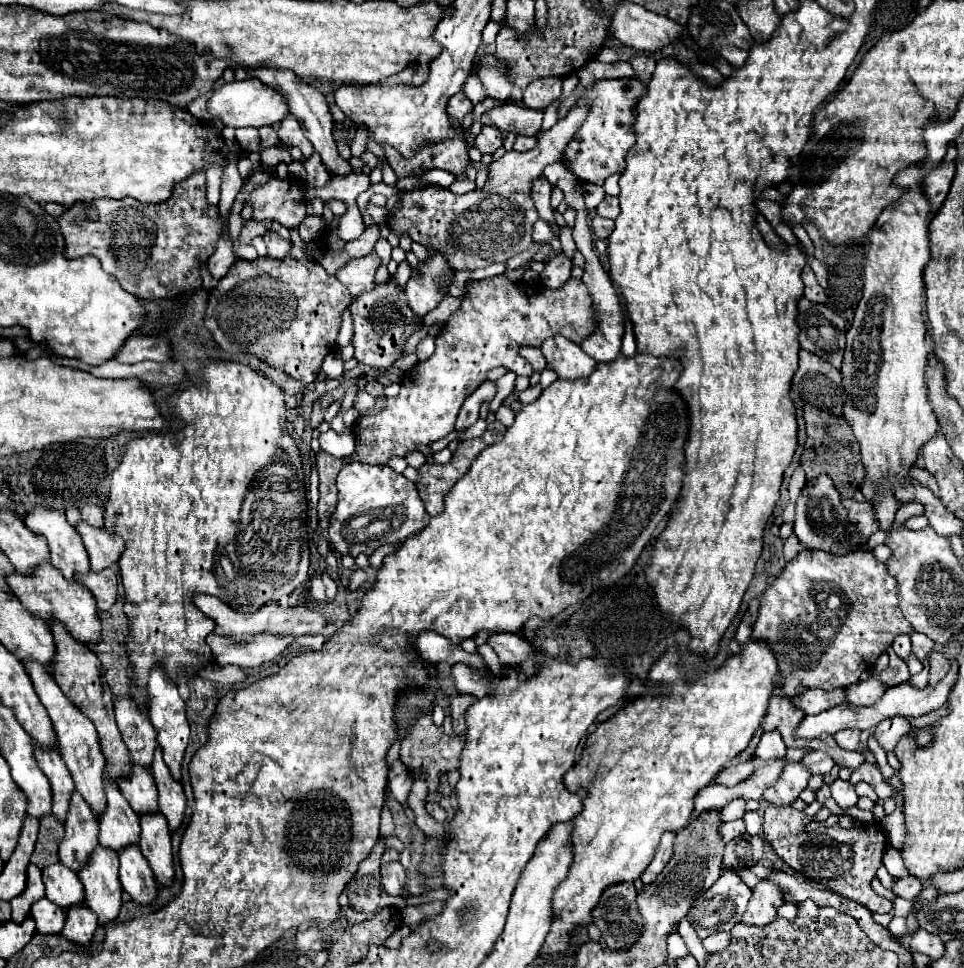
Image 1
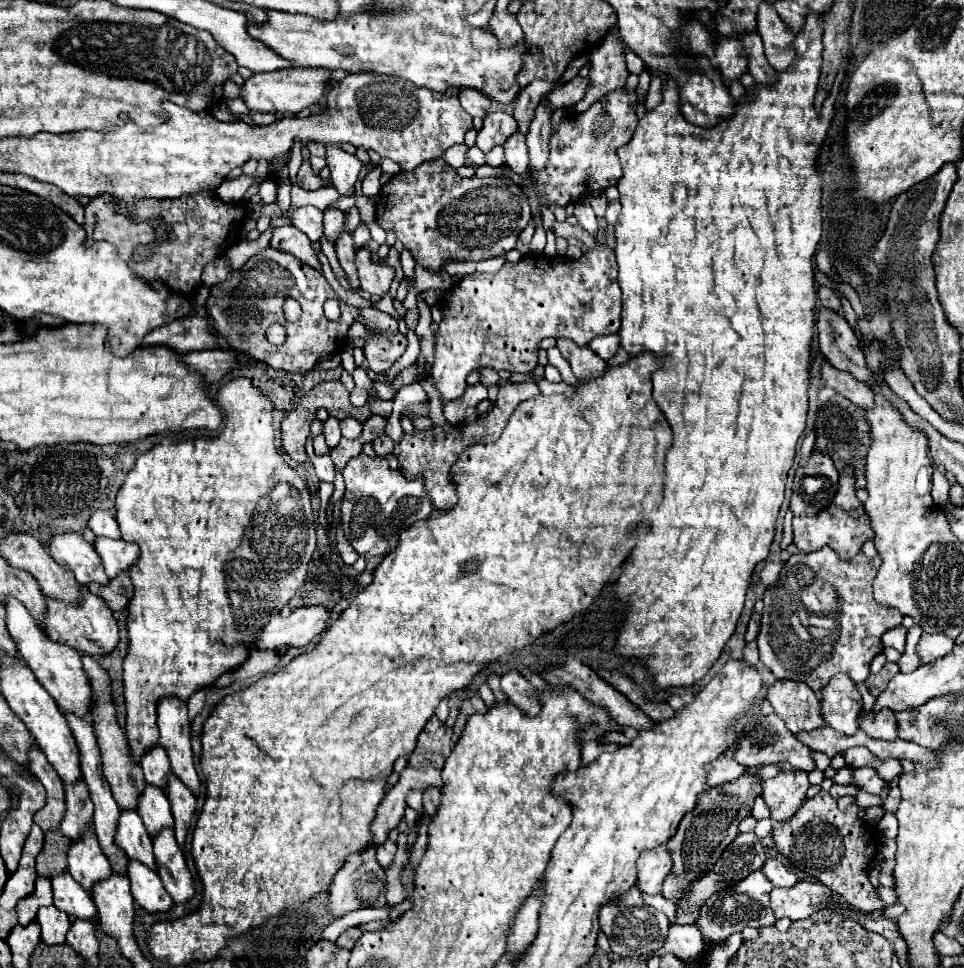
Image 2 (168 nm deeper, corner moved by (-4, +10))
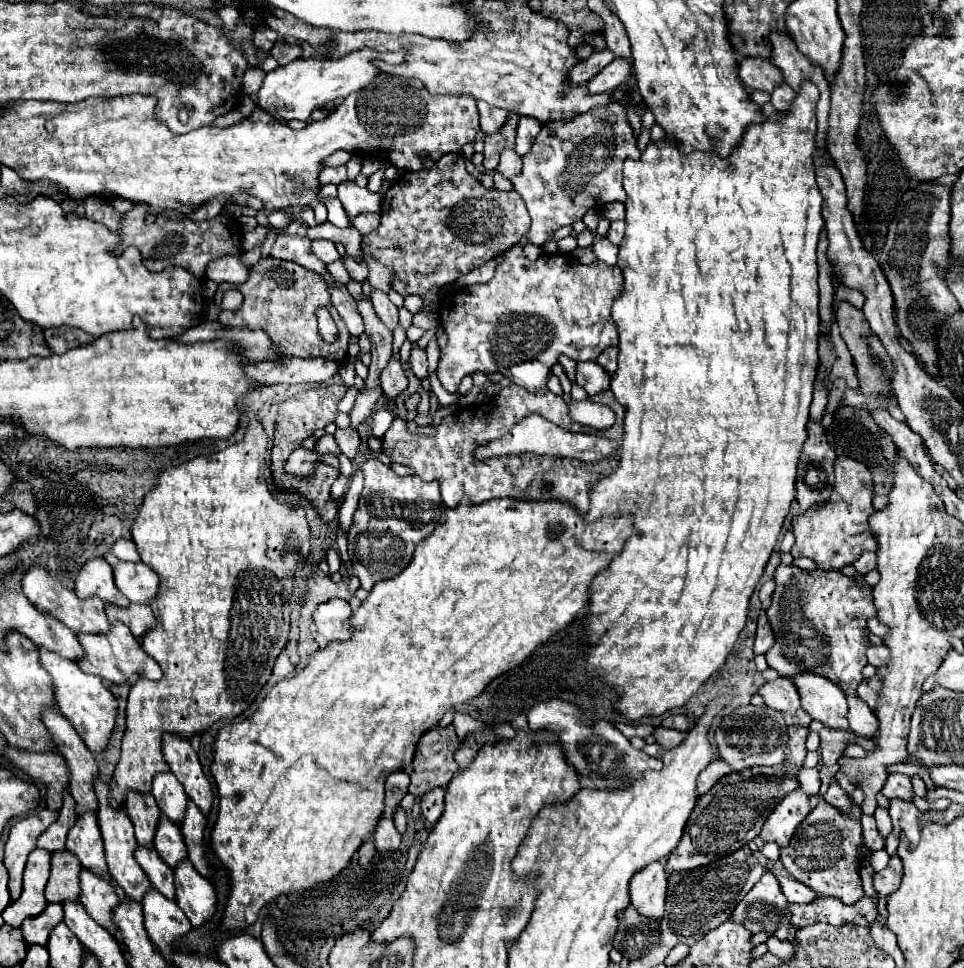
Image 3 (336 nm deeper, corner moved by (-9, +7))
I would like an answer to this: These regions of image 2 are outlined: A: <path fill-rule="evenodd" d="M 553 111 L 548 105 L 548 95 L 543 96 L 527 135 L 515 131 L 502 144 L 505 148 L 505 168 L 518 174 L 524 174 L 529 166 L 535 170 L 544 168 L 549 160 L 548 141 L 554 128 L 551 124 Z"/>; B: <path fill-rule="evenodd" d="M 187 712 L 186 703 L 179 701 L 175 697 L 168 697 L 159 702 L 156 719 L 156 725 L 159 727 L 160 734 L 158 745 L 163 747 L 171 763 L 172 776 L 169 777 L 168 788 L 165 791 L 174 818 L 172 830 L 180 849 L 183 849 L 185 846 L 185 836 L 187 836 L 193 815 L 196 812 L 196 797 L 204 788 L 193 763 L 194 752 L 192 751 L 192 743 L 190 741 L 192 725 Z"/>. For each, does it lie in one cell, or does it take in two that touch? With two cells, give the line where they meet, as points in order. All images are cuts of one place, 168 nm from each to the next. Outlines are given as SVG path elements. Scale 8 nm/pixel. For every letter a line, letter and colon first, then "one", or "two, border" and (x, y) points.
A: two, border (526, 135), (525, 143), (529, 165)
B: two, border (172, 775), (174, 774), (195, 797)

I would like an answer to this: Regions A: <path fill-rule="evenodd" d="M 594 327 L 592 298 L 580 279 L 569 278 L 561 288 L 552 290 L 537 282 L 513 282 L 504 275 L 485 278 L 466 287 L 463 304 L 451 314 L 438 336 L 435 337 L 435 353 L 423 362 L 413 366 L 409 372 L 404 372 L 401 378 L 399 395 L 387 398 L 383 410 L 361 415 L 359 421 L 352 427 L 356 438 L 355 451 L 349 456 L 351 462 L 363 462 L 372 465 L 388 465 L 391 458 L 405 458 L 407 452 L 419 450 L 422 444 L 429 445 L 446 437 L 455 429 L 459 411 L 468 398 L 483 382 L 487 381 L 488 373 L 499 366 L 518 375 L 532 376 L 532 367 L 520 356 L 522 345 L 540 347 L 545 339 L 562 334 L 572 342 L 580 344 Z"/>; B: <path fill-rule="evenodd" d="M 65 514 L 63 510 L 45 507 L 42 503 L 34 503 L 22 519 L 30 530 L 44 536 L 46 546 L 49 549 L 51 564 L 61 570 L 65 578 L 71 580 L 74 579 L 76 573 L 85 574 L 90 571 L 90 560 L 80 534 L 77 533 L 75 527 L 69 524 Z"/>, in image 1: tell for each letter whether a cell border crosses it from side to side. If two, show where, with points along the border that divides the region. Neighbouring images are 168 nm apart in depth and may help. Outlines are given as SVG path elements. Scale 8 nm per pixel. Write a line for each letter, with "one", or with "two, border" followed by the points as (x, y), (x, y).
A: one
B: one

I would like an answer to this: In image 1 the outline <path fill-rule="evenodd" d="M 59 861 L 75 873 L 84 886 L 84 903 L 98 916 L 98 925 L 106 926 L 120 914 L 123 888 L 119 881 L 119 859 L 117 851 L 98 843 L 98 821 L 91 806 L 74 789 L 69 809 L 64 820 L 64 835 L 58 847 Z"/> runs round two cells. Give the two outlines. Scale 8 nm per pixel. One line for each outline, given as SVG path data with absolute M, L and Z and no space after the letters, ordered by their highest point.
M74 789L64 820L64 835L58 847L59 861L78 873L97 845L97 817L89 803Z
M98 843L90 851L86 864L78 871L79 879L81 879L84 886L84 903L93 913L97 914L98 925L106 926L120 914L123 888L121 881L119 881L119 865L117 851Z

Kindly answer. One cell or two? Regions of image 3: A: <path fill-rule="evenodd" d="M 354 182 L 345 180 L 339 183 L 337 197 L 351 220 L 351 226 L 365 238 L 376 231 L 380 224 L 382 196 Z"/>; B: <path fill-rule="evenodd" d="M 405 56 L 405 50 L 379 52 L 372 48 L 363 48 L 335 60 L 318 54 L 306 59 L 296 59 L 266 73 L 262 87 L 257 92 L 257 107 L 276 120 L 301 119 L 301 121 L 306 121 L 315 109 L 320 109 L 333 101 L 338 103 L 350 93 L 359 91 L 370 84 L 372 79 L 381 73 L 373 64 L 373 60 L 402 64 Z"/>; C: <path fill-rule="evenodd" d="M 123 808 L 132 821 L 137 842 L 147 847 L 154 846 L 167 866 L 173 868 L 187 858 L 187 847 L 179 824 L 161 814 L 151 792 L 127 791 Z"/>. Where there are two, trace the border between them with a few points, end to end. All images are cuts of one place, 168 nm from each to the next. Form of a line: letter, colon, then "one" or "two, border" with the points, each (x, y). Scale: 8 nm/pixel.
A: two, border (380, 214), (370, 211), (361, 212), (351, 220)
B: one
C: two, border (160, 813), (152, 839), (153, 845)

